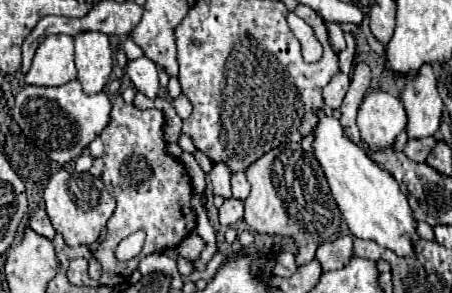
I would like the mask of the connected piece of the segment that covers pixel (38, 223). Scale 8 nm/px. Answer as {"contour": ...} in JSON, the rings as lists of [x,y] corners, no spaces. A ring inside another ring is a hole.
{"contour":[[[37,209],[37,211],[31,213],[29,227],[31,227],[35,233],[47,237],[47,239],[53,239],[53,237],[55,237],[55,229],[53,229],[53,225],[51,225],[45,209]]]}

